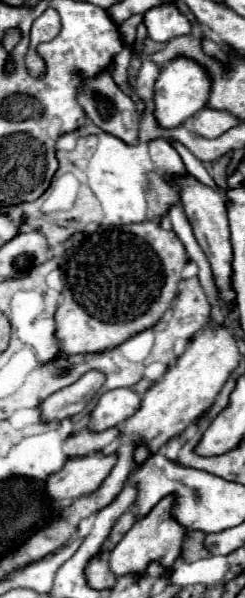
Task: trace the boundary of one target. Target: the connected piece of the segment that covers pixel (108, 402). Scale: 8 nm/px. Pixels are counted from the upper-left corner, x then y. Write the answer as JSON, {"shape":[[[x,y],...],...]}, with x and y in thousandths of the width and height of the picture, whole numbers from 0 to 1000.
{"shape":[[[510,647],[510,651],[437,654],[404,664],[404,671],[371,691],[363,717],[429,721],[445,714],[478,714],[518,697],[535,697],[567,684],[567,677],[576,677],[576,664],[543,651]]]}

